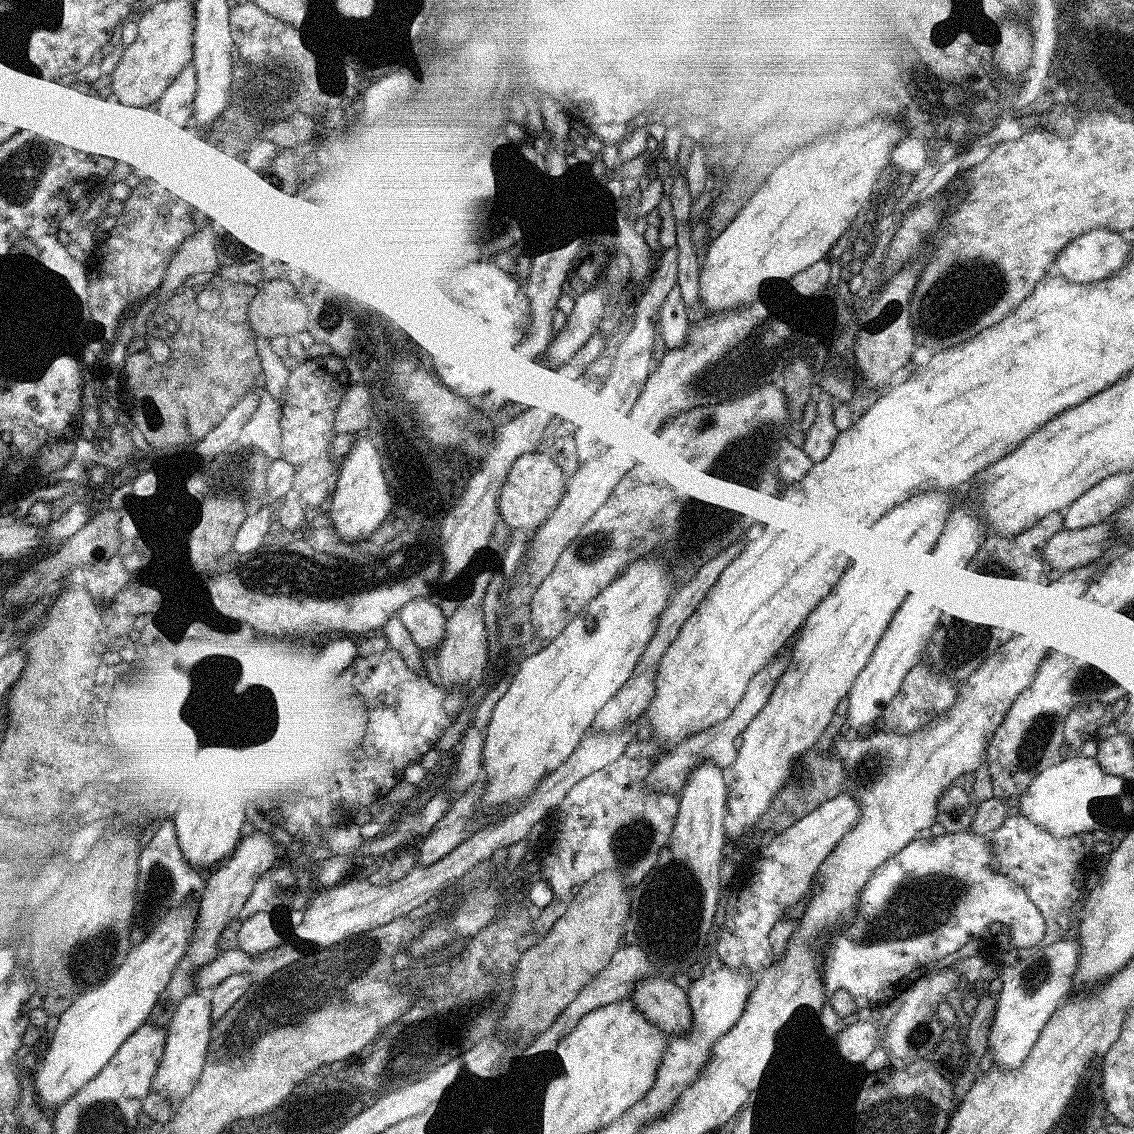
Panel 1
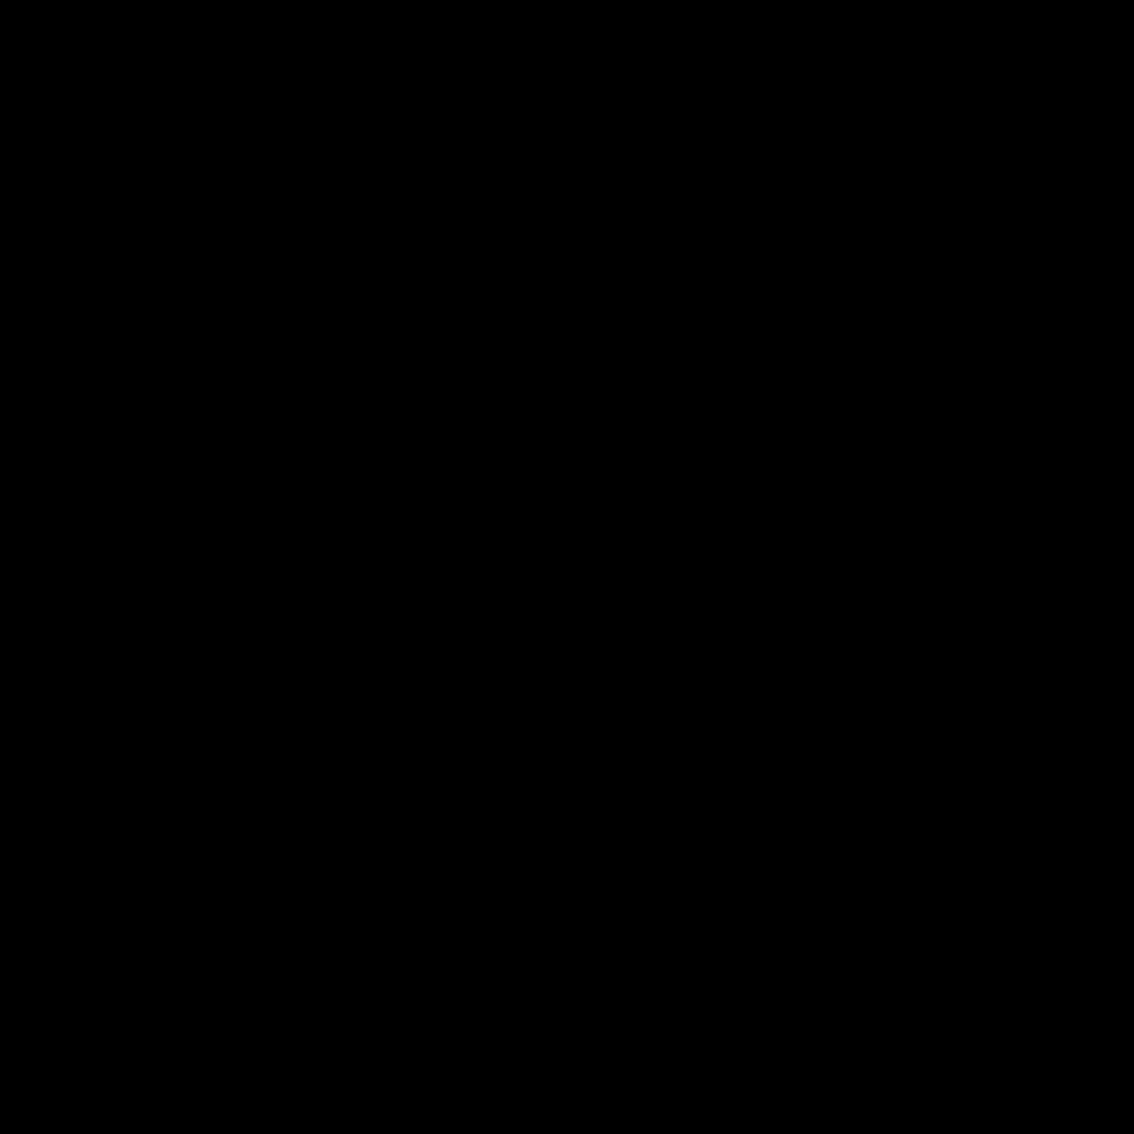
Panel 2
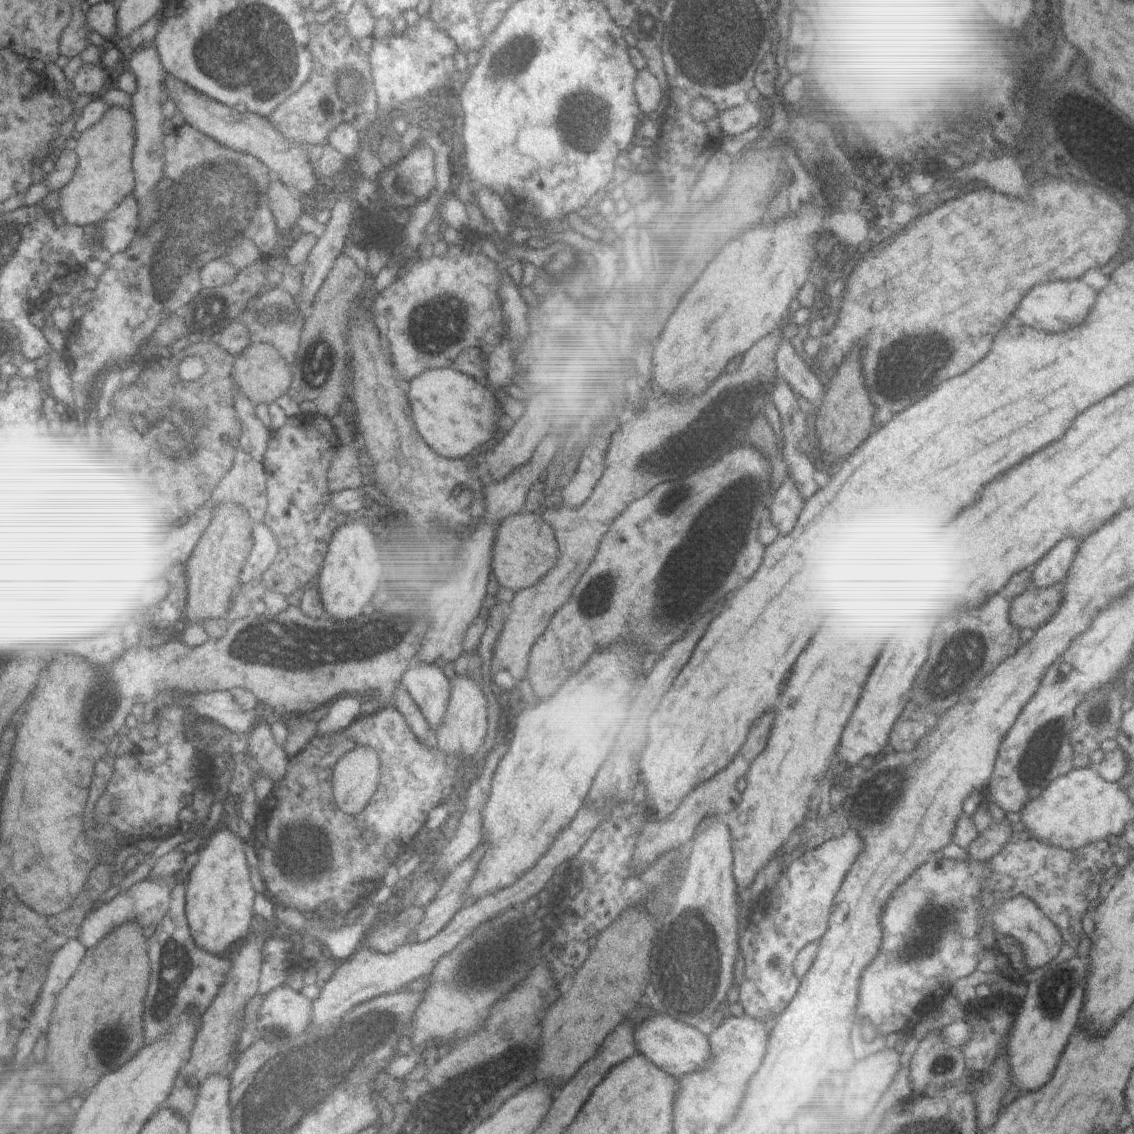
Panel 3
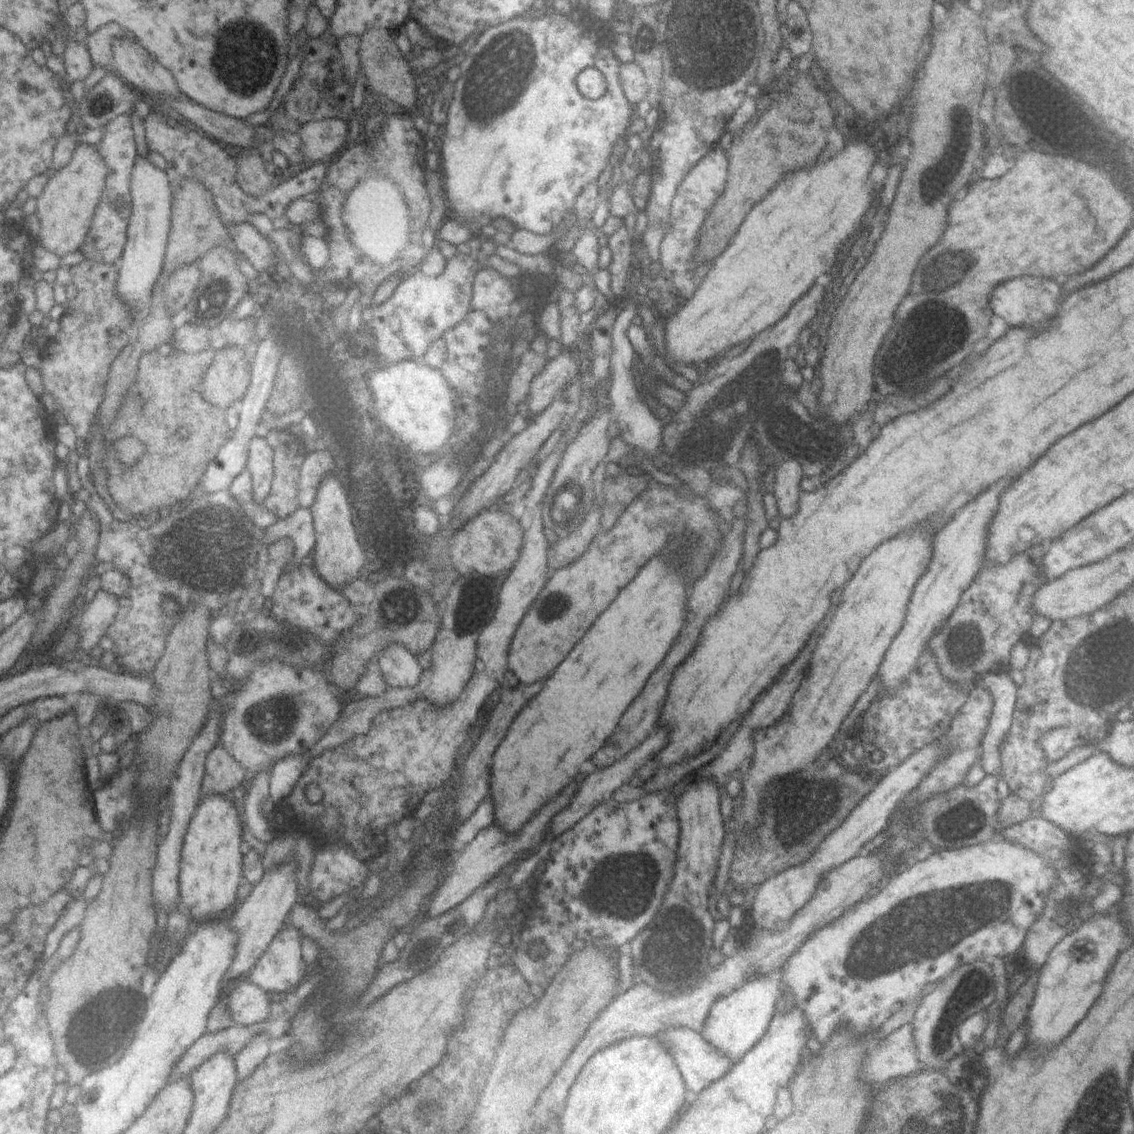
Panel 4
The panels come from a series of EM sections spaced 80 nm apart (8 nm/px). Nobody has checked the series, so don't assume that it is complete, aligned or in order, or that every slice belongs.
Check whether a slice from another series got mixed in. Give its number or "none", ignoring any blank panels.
none

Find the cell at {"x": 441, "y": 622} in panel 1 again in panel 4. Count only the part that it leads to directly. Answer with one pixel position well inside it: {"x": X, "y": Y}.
{"x": 401, "y": 668}

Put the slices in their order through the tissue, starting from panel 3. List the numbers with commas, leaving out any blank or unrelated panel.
3, 1, 4

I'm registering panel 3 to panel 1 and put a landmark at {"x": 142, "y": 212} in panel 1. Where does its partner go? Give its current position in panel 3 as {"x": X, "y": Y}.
{"x": 112, "y": 287}

